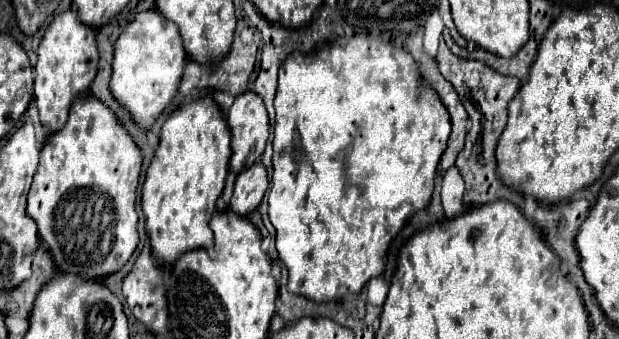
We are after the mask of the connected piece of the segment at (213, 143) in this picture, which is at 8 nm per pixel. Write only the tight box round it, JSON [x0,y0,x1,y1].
[142,95,232,263]

